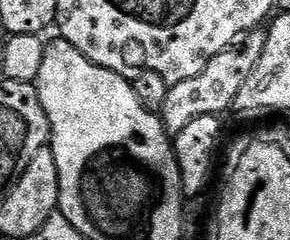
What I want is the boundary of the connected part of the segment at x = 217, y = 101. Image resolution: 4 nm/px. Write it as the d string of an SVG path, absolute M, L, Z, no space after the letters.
M267 28L251 29L242 34L236 44L214 55L214 59L206 63L206 71L202 71L202 75L194 75L194 79L182 79L182 83L168 86L166 103L162 103L158 114L164 122L164 130L169 135L175 135L182 131L182 127L198 119L198 115L224 115L228 108L231 110L238 99L238 91L242 91L247 77L253 73L254 67L258 67L258 59L262 59L267 38Z

